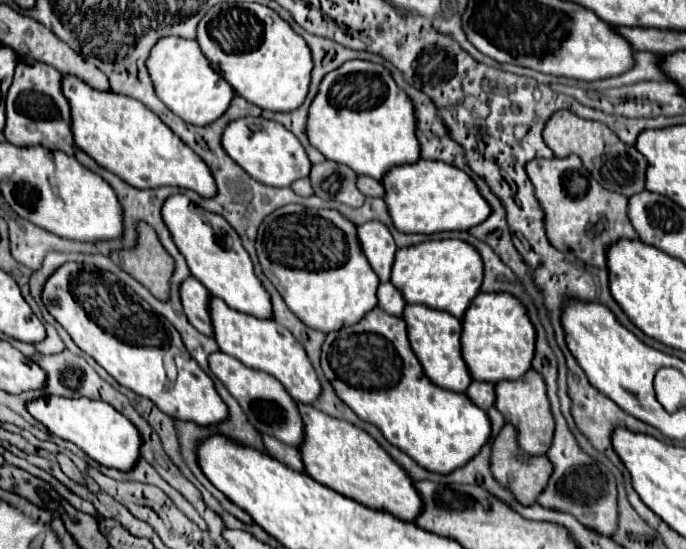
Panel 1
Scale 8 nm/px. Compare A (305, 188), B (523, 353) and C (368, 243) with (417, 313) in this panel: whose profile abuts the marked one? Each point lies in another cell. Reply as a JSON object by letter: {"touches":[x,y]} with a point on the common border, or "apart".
{"A":"apart","B":{"touches":[462,353]},"C":"apart"}

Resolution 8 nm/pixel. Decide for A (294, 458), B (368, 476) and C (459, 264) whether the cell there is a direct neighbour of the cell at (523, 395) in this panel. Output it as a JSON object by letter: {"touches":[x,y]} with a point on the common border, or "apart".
{"A":"apart","B":"apart","C":"apart"}

